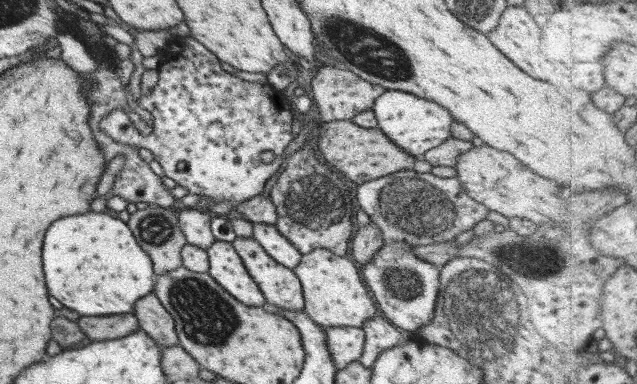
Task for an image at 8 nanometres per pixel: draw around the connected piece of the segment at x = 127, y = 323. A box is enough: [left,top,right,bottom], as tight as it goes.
[77,313,140,342]

